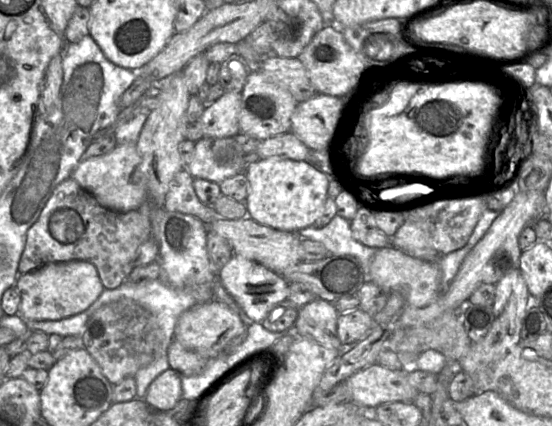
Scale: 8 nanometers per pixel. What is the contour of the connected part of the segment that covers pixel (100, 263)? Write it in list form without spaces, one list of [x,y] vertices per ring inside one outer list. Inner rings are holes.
[[[73,178],[62,181],[53,191],[38,220],[28,229],[26,244],[18,263],[19,274],[32,272],[48,263],[73,260],[92,263],[105,289],[119,287],[129,276],[138,247],[152,237],[151,212],[137,209],[117,212],[103,207],[95,197],[83,189]]]

